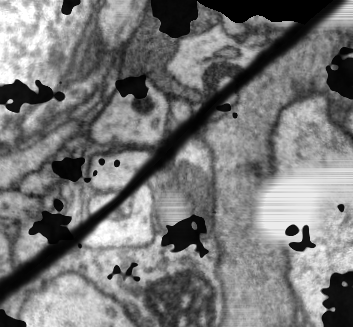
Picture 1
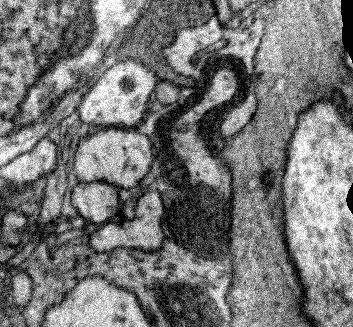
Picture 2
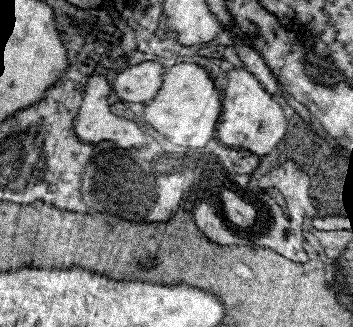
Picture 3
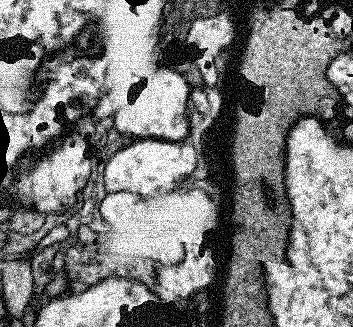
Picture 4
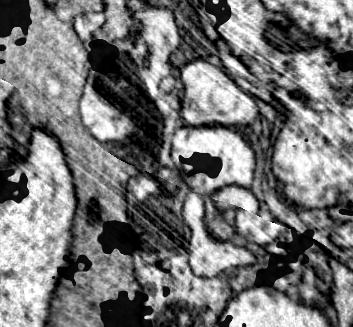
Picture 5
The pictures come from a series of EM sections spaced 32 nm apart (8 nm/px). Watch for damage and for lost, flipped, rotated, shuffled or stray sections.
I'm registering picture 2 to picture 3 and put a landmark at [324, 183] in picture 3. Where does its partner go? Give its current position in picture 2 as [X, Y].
[178, 12]

